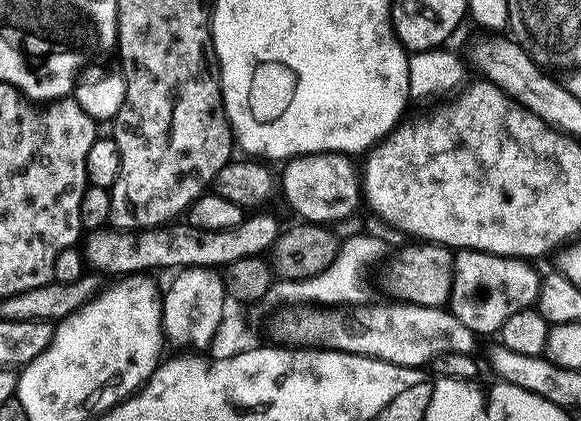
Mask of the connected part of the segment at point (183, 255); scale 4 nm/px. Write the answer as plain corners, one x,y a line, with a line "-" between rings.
269,211
250,212
238,225
223,231
193,229
187,223
170,223
144,231
116,231
111,227
95,229
88,234
87,261
97,271
105,271
109,261
113,261
114,267
123,273
121,275
145,275
153,271
149,269
180,271
186,267
227,267
239,259
259,257
272,250
283,225
265,212

